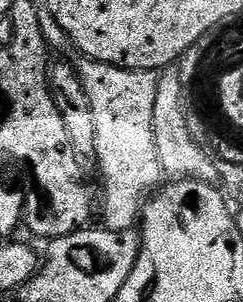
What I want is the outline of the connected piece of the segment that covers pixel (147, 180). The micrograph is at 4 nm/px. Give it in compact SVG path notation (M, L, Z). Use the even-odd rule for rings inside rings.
M89 58L79 61L76 67L80 82L84 82L85 93L92 105L92 115L95 116L94 158L99 161L105 177L102 224L114 233L129 232L137 225L148 195L164 180L154 136L159 73L154 70L145 72L139 68L117 68Z

